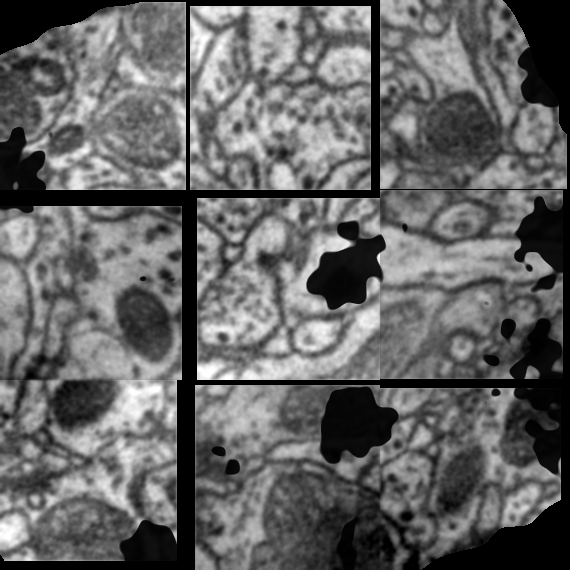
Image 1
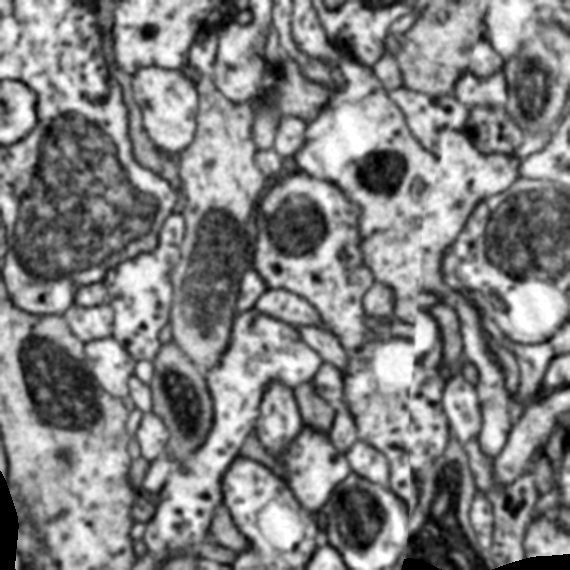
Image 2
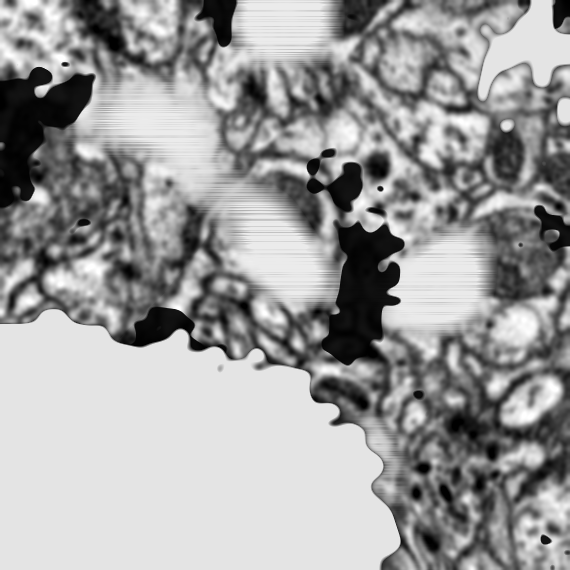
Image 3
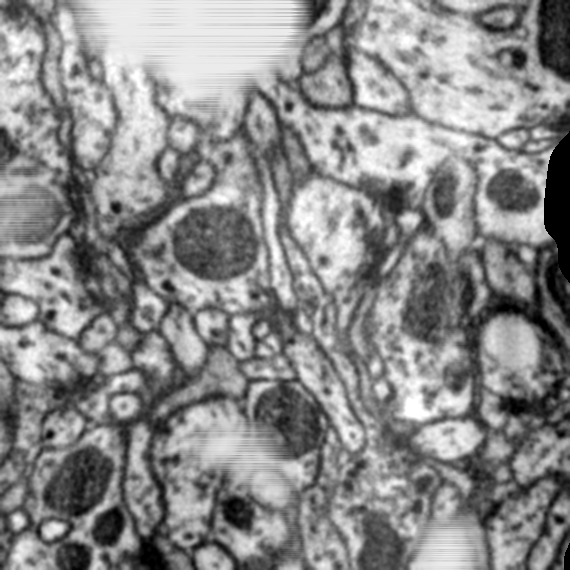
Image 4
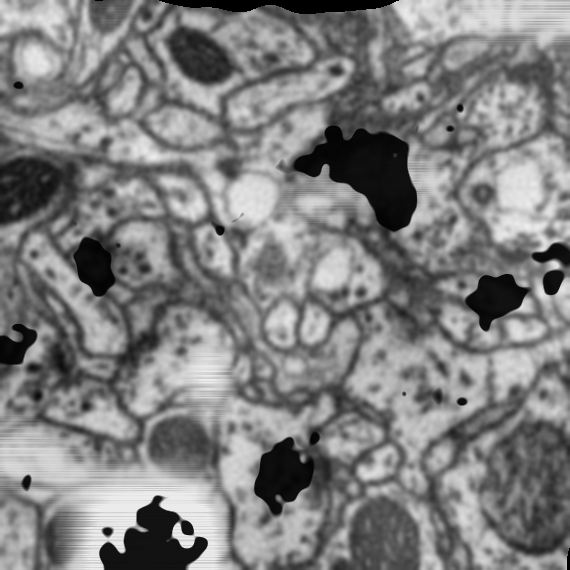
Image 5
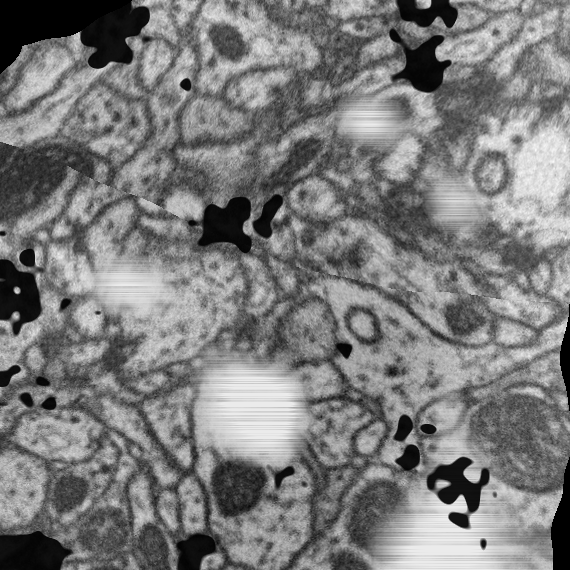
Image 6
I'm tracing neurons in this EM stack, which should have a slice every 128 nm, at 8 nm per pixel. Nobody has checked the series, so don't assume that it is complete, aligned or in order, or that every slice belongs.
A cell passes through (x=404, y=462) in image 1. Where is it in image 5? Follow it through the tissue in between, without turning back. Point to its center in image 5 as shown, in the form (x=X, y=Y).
(x=471, y=328)

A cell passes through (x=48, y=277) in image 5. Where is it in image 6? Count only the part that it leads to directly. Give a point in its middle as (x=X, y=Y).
(x=89, y=316)

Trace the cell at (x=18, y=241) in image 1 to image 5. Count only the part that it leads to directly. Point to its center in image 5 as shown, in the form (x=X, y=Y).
(x=122, y=99)

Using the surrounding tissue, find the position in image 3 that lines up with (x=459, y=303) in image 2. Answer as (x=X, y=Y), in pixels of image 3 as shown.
(x=426, y=338)

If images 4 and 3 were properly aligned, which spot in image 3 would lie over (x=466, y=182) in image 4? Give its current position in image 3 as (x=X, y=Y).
(x=526, y=164)

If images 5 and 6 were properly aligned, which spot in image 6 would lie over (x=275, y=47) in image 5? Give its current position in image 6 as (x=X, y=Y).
(x=279, y=26)

